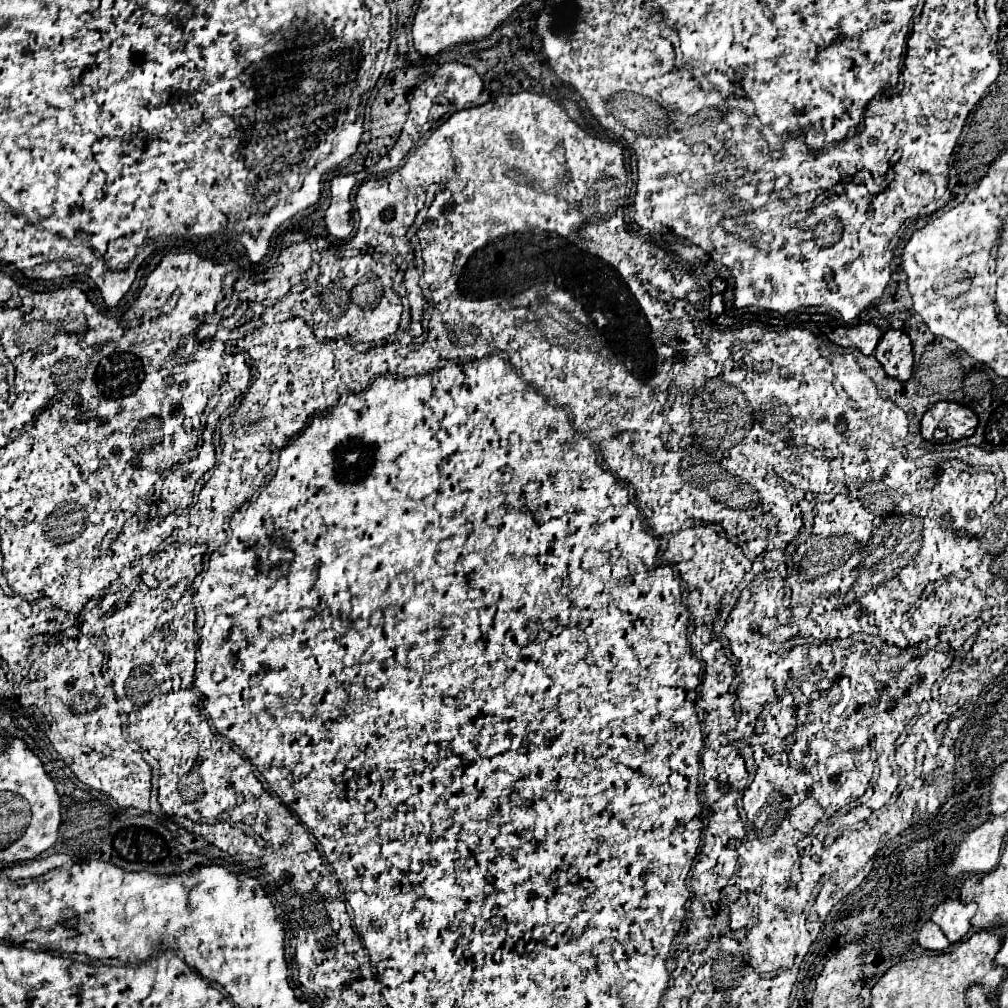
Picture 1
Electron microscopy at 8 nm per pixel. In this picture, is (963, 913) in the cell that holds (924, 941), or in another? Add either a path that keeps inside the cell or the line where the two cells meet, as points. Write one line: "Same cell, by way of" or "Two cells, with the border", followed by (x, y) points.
Two cells, with the border (931, 919), (945, 933), (945, 936), (947, 937), (947, 940), (950, 940), (950, 945), (952, 947)

